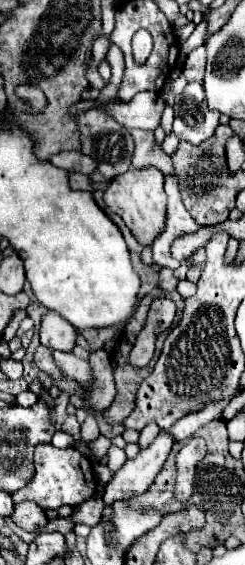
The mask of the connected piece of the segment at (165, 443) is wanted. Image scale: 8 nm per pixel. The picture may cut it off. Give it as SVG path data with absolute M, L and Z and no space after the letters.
M163 428L151 446L143 448L133 460L127 460L125 466L107 484L105 496L103 496L105 504L111 504L111 502L123 498L129 492L143 494L153 484L157 472L161 470L163 462L167 460L173 442L175 442L173 436Z

